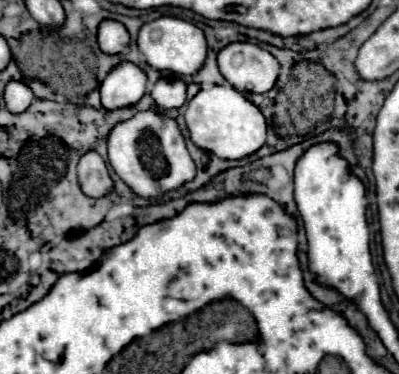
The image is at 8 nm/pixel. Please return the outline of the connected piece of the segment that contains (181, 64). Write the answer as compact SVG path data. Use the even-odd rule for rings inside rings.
M162 16L140 28L138 50L144 54L146 62L160 72L170 72L174 76L194 76L206 60L206 38L202 30L190 22L184 22L174 16Z

